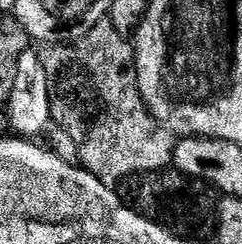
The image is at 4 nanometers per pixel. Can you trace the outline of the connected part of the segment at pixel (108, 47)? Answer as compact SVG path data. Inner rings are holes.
M109 18L100 20L84 37L71 43L60 43L45 52L44 62L48 73L50 118L70 131L70 139L78 146L77 162L107 185L117 185L120 180L141 171L164 171L174 162L176 136L146 107L138 88L134 44L110 24Z

